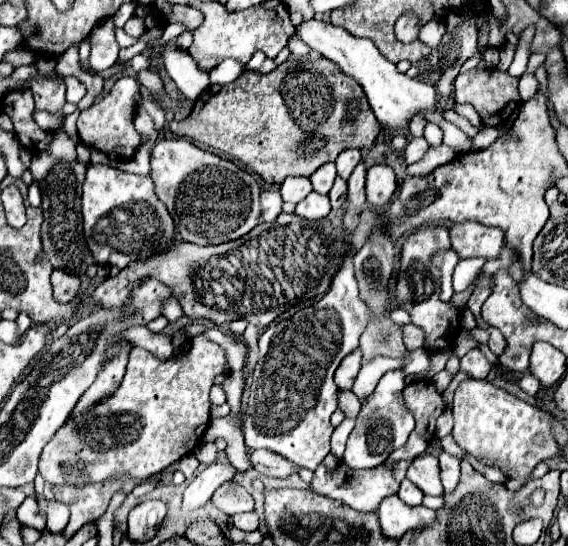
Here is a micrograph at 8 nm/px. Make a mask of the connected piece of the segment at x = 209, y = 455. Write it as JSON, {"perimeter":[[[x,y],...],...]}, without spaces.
{"perimeter":[[[208,444],[208,446],[204,446],[202,450],[194,452],[194,456],[198,458],[198,462],[200,462],[200,464],[208,466],[208,464],[212,464],[212,462],[216,460],[216,456],[218,456],[218,450],[216,450],[216,446],[214,446],[214,444]]]}

